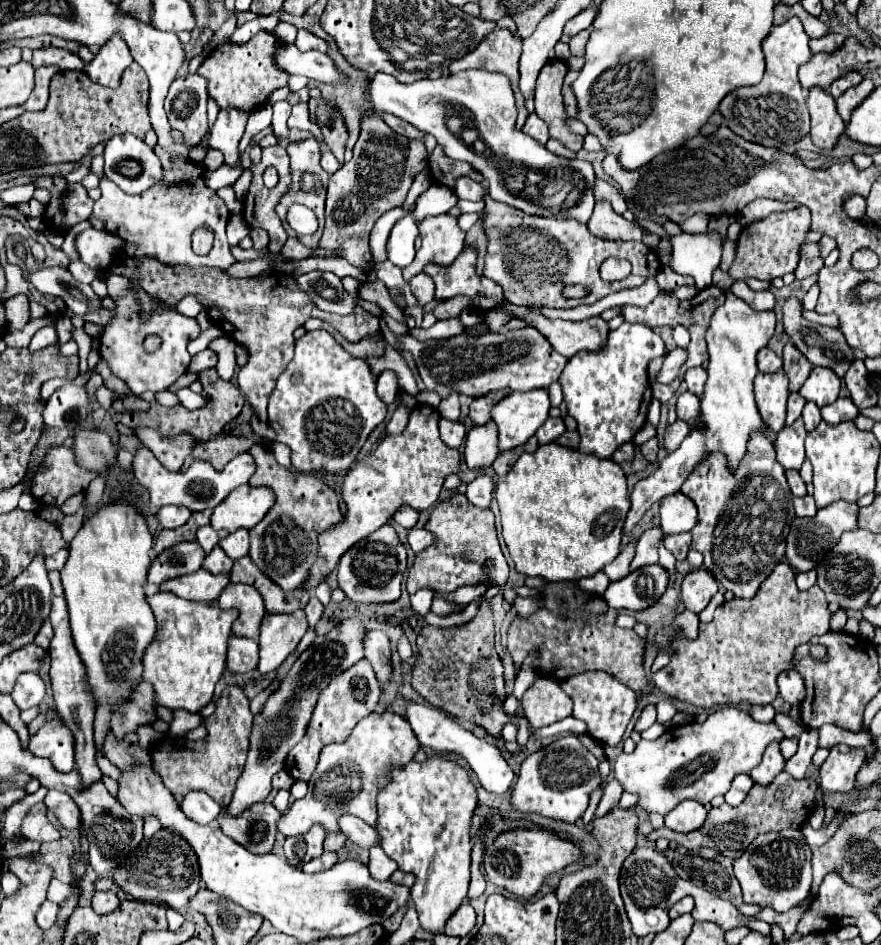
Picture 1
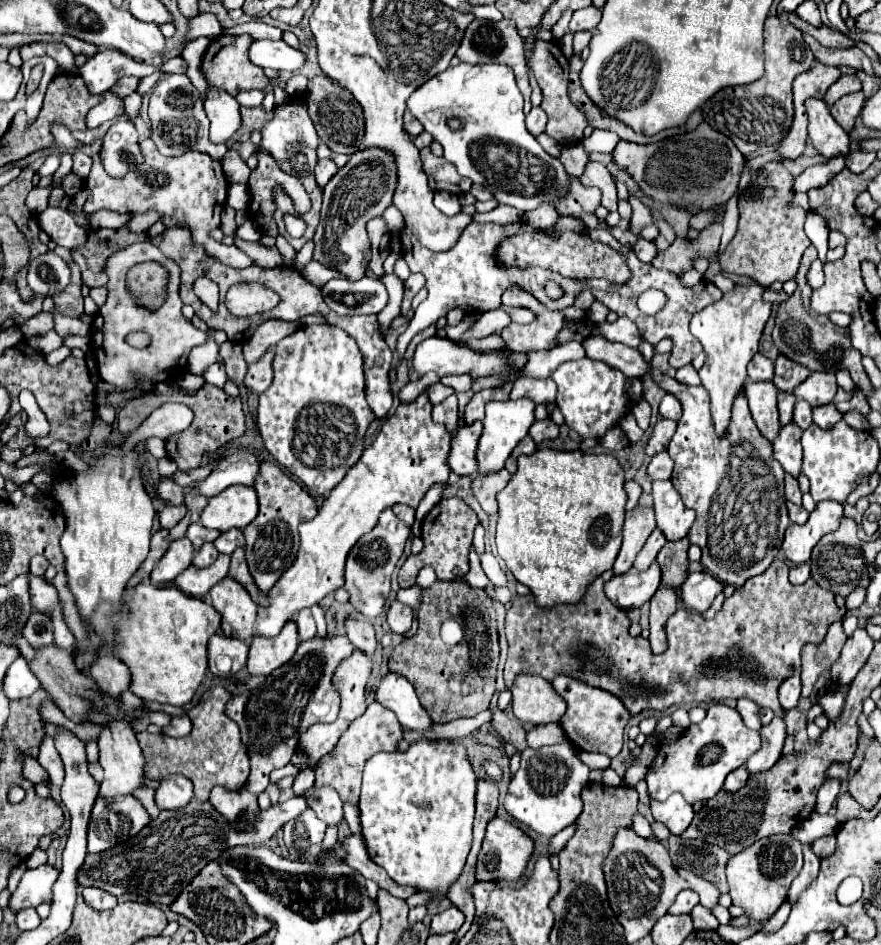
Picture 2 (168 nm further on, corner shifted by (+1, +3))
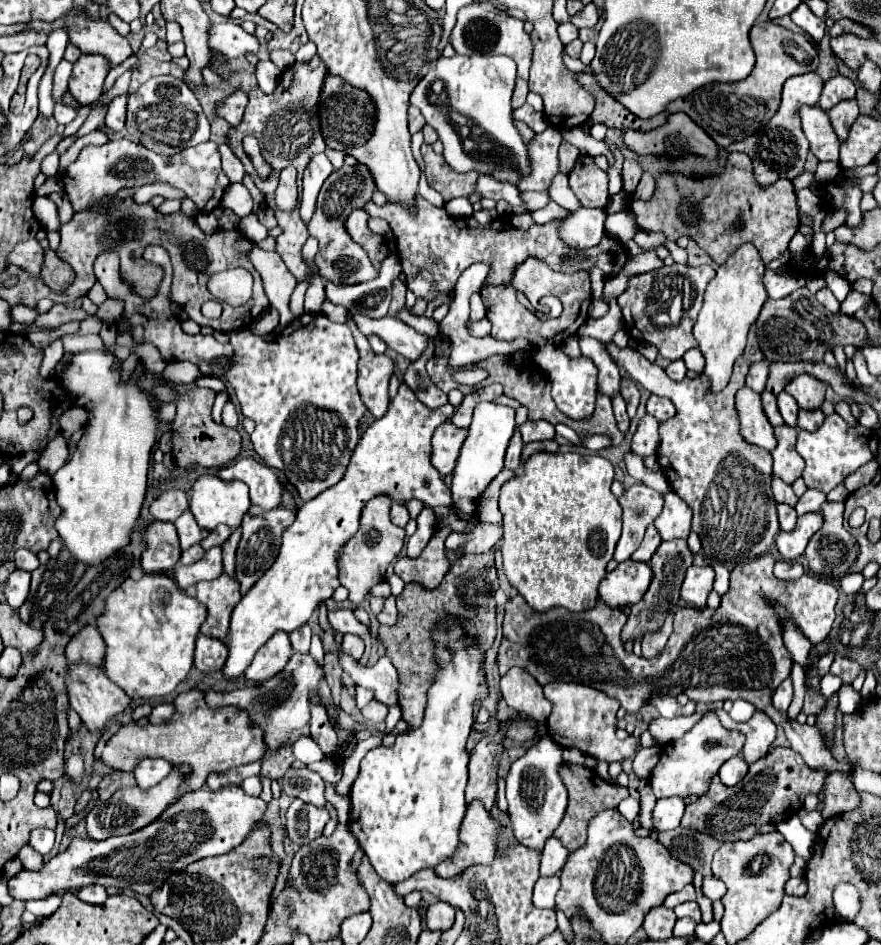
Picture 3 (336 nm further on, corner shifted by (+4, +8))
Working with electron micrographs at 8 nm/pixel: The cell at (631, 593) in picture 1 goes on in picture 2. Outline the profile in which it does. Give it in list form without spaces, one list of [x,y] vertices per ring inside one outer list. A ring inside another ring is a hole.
[[[655,561],[647,571],[629,569],[605,583],[605,595],[621,609],[633,609],[647,603],[661,585],[661,567]]]

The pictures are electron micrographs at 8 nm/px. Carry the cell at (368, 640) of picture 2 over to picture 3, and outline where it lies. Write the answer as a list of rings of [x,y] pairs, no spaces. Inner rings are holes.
[[[348,608],[330,610],[330,612],[328,612],[328,624],[332,626],[332,630],[336,630],[336,632],[340,632],[340,634],[350,632],[350,634],[362,636],[362,634],[368,630],[364,624],[360,624],[360,622],[354,618],[352,610],[348,610]]]

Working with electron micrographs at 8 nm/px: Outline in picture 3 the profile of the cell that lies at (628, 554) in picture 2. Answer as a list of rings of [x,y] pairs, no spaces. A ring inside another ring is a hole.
[[[636,484],[624,490],[624,494],[618,498],[622,510],[624,510],[624,528],[622,536],[618,540],[614,558],[616,562],[630,560],[632,552],[640,546],[646,526],[650,526],[664,506],[664,496],[648,486]]]

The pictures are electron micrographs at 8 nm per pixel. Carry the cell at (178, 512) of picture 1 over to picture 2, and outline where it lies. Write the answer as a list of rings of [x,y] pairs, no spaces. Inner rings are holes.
[[[167,505],[167,507],[159,513],[161,527],[163,527],[163,529],[171,529],[171,527],[175,527],[175,525],[185,517],[185,513],[187,513],[185,505],[179,505],[179,507],[169,507],[169,505]]]

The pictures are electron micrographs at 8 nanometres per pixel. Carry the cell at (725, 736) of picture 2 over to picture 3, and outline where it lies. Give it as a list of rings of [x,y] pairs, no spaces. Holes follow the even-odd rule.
[[[706,714],[696,726],[692,726],[682,740],[674,740],[662,748],[660,762],[652,770],[650,776],[650,786],[654,786],[656,798],[666,798],[666,796],[702,796],[704,790],[708,790],[712,776],[718,774],[720,766],[742,752],[744,746],[744,734],[736,730],[726,730],[720,720],[714,714]]]

